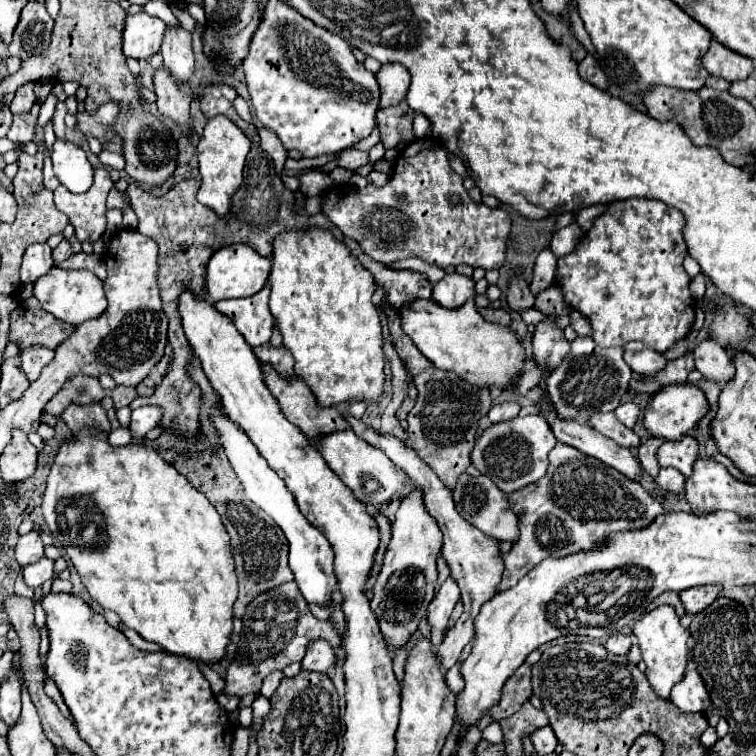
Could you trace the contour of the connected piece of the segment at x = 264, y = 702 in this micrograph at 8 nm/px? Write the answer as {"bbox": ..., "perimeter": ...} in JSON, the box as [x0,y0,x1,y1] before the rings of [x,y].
{"bbox":[253,696,269,718],"perimeter":[[[259,696],[255,702],[253,702],[253,718],[265,718],[265,714],[269,714],[269,700],[265,696]]]}

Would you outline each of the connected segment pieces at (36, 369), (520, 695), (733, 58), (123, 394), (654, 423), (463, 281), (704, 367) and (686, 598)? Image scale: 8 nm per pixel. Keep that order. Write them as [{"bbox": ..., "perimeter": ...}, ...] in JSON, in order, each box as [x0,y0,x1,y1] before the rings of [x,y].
[{"bbox":[21,344,55,380],"perimeter":[[[39,344],[29,346],[21,352],[21,370],[25,372],[25,376],[31,380],[37,380],[39,372],[43,370],[45,364],[49,364],[53,360],[55,352],[49,348],[41,348]]]},{"bbox":[489,664,533,720],"perimeter":[[[521,664],[513,672],[513,676],[505,682],[501,702],[497,706],[493,706],[493,710],[489,710],[489,714],[491,714],[493,720],[507,718],[507,716],[515,714],[531,696],[533,696],[533,690],[531,690],[531,666]]]},{"bbox":[703,38,753,82],"perimeter":[[[715,38],[711,40],[711,46],[703,56],[703,66],[707,68],[709,74],[721,76],[729,82],[745,80],[745,76],[749,76],[749,72],[753,72],[753,62],[749,58],[725,48]]]},{"bbox":[109,386,137,408],"perimeter":[[[117,386],[113,390],[109,390],[109,396],[113,398],[115,402],[115,408],[123,408],[123,406],[129,406],[131,400],[137,396],[135,388],[127,388],[127,386]]]},{"bbox":[643,384,709,440],"perimeter":[[[671,384],[671,386],[663,386],[659,392],[651,396],[649,412],[653,414],[645,414],[643,422],[651,436],[661,436],[665,440],[681,440],[709,412],[709,402],[705,394],[693,384]]]},{"bbox":[433,274,500,308],"perimeter":[[[445,274],[445,278],[441,278],[437,284],[433,284],[433,300],[437,304],[441,304],[443,308],[459,308],[463,306],[469,298],[477,300],[479,308],[487,306],[487,308],[500,308],[499,300],[491,301],[487,296],[477,296],[473,290],[475,282],[467,276],[461,274]]]},{"bbox":[693,340,735,382],"perimeter":[[[703,340],[695,348],[693,356],[697,370],[711,382],[729,382],[735,376],[735,366],[731,364],[725,348],[713,340]]]},{"bbox":[679,584,721,614],"perimeter":[[[719,584],[697,586],[697,588],[687,588],[685,592],[679,592],[687,614],[697,614],[697,612],[705,610],[709,604],[713,604],[713,600],[719,594],[721,594],[721,586]]]}]

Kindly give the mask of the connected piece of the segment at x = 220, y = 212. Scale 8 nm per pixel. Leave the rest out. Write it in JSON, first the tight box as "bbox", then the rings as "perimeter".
{"bbox":[197,116,251,218],"perimeter":[[[215,116],[205,126],[205,132],[197,144],[199,154],[199,172],[201,172],[201,188],[197,192],[197,200],[211,208],[219,218],[225,218],[231,212],[233,192],[241,186],[243,166],[247,152],[251,148],[251,140],[243,136],[243,132],[225,116]]]}

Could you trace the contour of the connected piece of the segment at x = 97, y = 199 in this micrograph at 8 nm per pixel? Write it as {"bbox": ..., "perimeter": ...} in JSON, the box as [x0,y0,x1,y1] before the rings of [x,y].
{"bbox":[55,168,113,242],"perimeter":[[[95,168],[93,186],[83,194],[73,194],[61,184],[55,188],[55,204],[67,214],[79,242],[95,242],[105,232],[105,200],[111,188],[113,180],[105,168]]]}

